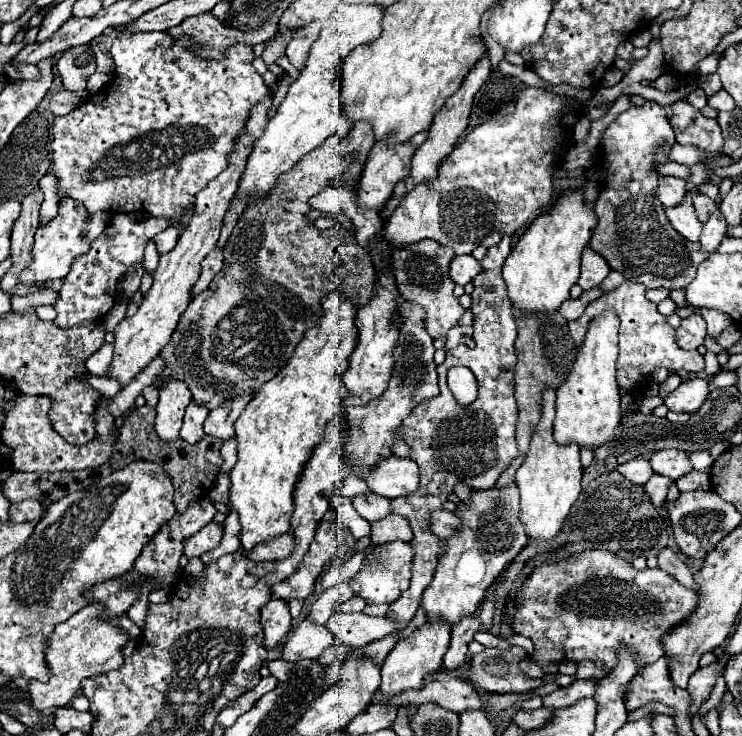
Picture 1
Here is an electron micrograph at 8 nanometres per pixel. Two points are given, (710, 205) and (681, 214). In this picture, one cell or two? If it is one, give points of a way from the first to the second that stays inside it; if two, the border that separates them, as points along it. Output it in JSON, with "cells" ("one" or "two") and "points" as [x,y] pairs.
{"cells":"two","points":[[693,196],[693,204],[694,209],[696,210],[696,215],[700,218],[700,221],[703,224]]}

